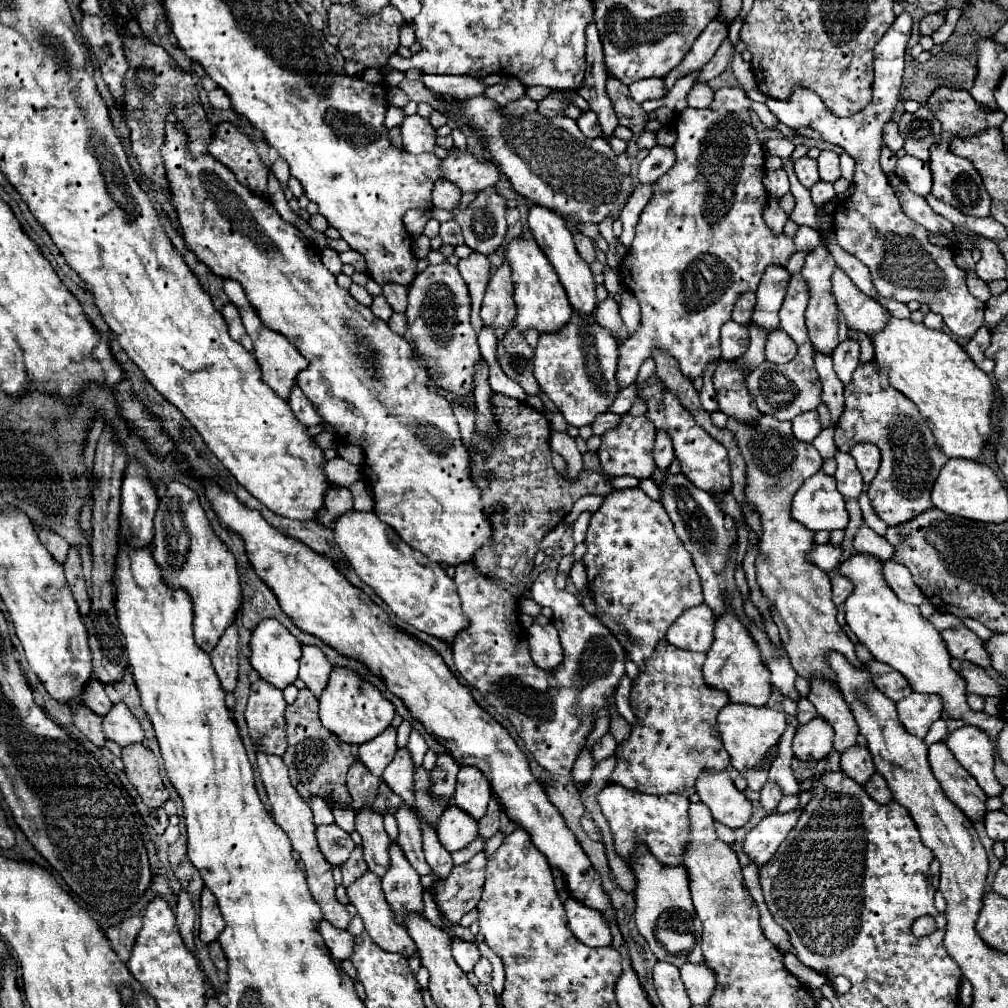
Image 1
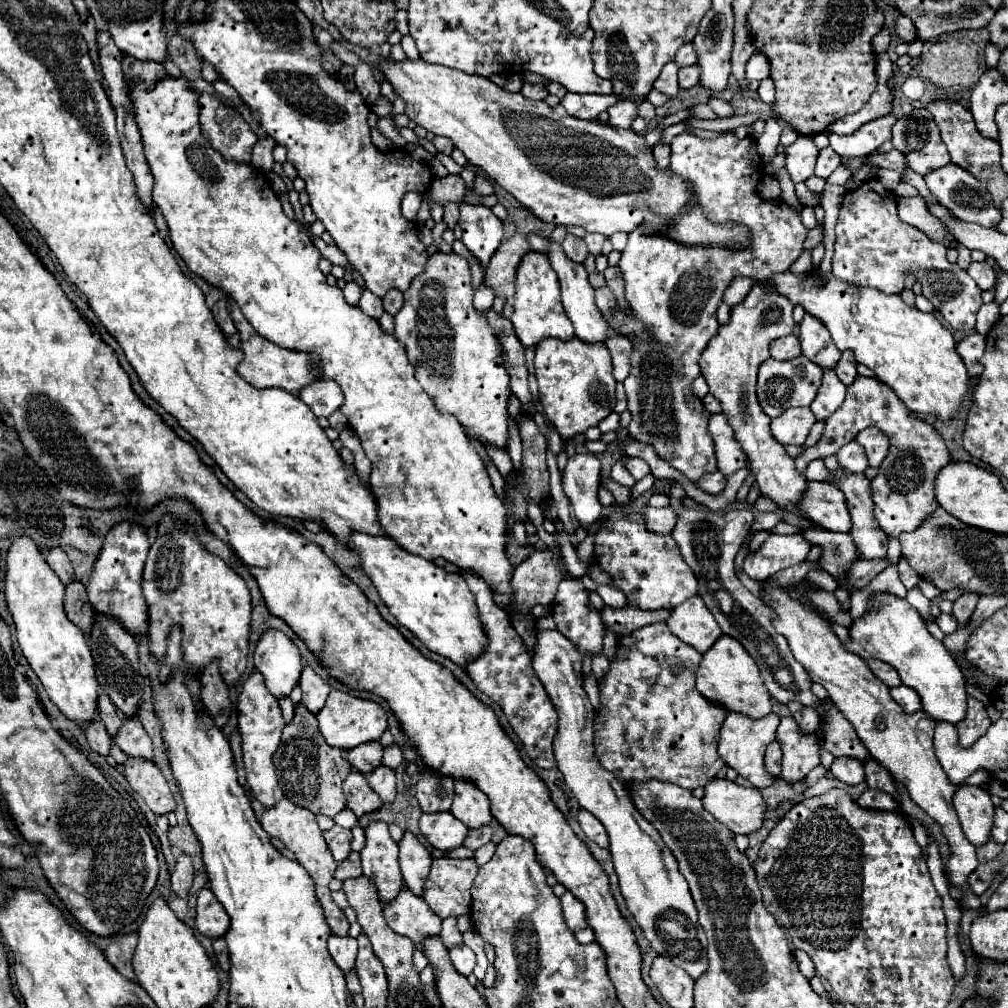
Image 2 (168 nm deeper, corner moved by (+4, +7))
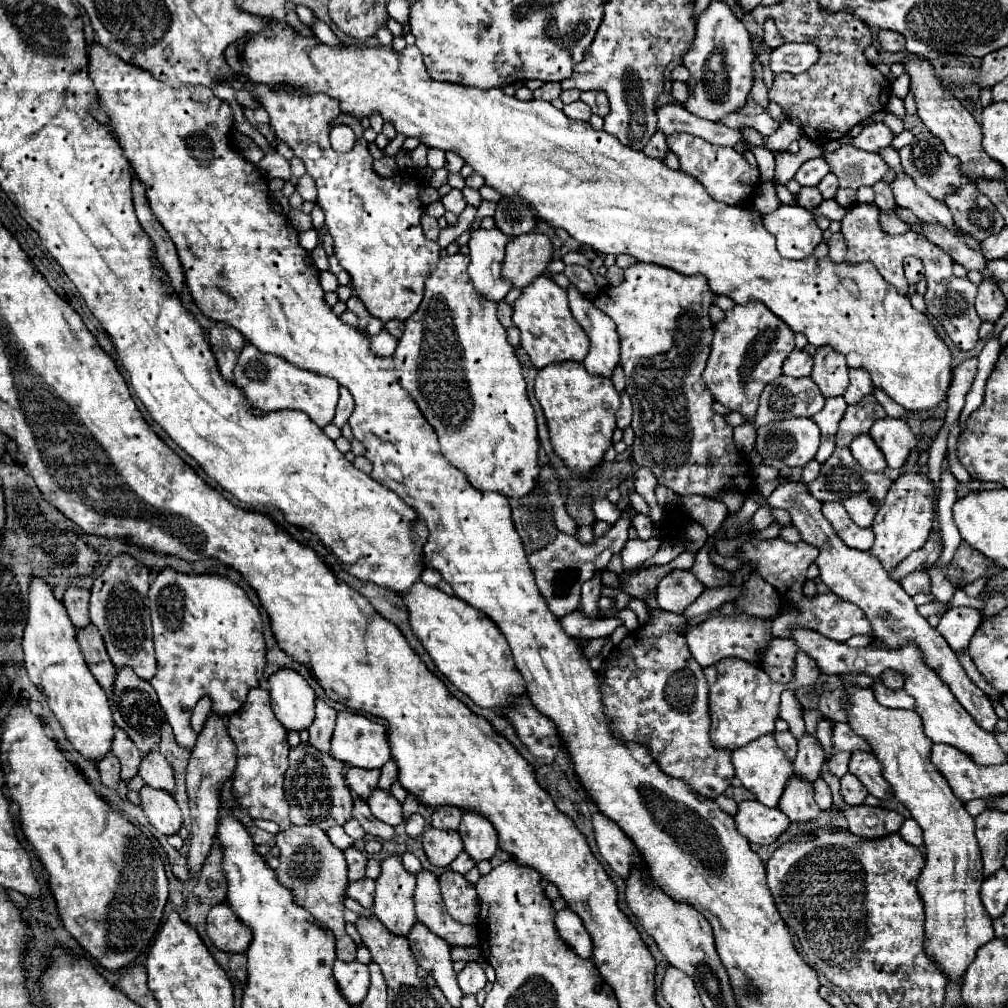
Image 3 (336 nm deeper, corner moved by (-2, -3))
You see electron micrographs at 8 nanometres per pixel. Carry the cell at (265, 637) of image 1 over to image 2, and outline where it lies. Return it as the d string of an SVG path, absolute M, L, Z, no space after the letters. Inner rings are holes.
M270 629L260 637L254 651L254 665L276 699L288 697L300 681L300 651L282 631Z

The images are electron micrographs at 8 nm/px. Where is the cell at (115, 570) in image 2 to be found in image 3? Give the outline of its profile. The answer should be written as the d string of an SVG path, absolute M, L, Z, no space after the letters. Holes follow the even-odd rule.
M116 555L104 573L92 585L90 597L90 621L102 633L112 663L130 665L142 679L152 679L156 673L156 657L150 625L150 601L146 597L150 587L150 569L138 563L132 555Z

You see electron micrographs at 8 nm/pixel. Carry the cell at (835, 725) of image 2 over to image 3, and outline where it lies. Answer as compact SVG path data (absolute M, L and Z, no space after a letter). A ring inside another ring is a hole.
M852 751L848 771L852 775L856 775L864 783L864 787L868 789L870 795L874 795L878 799L892 797L890 783L882 777L882 767L878 765L878 761L876 761L876 757L872 753L868 753L868 751Z

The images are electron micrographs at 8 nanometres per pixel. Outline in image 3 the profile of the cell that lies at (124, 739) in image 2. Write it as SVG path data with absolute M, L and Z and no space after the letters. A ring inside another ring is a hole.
M158 751L146 753L142 757L140 767L138 767L138 775L150 787L158 787L158 789L164 789L164 791L174 791L174 773L170 769L170 763Z

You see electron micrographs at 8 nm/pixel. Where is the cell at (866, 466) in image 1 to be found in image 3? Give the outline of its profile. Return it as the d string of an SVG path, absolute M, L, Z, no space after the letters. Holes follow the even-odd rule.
M890 417L876 421L870 429L870 437L878 445L878 449L884 453L886 465L892 469L902 467L910 449L916 447L918 443L914 433L904 421L890 419Z

